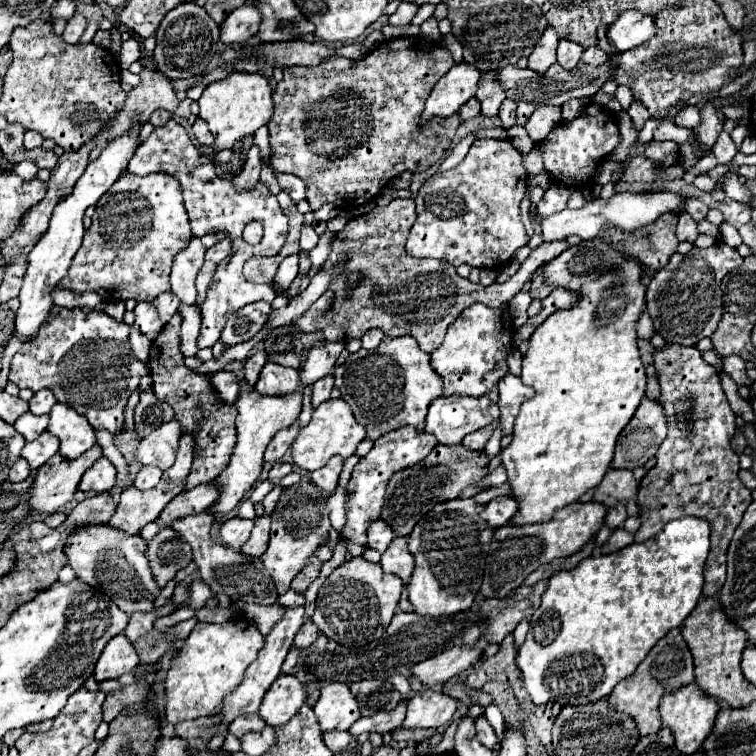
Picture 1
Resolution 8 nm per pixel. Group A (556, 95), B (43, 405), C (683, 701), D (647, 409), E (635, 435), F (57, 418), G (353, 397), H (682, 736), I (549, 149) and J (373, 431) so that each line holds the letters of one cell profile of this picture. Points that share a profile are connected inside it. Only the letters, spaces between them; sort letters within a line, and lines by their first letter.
A
B
C H
D E
F
G J
I

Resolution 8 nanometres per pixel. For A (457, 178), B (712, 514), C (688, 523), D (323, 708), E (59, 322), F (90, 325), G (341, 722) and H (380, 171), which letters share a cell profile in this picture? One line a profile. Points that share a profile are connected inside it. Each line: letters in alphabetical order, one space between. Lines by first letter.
A
B
C
D G
E F
H

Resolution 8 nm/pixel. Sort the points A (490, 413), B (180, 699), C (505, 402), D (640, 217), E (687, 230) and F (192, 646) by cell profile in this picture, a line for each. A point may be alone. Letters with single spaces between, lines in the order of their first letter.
A
B F
C
D
E

